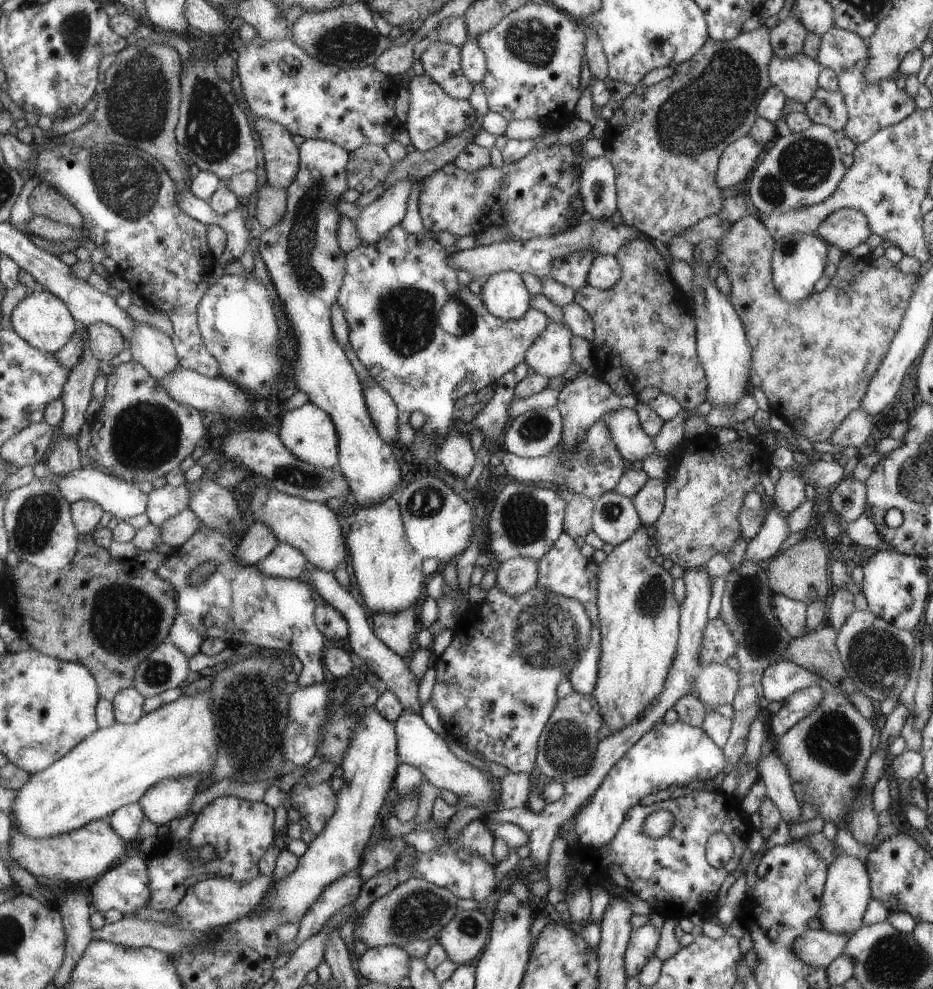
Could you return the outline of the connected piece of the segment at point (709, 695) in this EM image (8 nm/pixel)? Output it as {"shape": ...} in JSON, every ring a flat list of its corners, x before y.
{"shape":[[701,663,694,675,696,697,709,707,731,704,738,689,738,674,726,665]]}

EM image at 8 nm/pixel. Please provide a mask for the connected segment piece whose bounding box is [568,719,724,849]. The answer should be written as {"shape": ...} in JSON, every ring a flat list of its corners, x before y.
{"shape":[[679,719,672,724,659,721,615,761,597,790,568,823,569,827,573,826,580,847,598,849,611,842,625,812,643,796,665,788,685,786,689,782,711,780,723,768,722,749,700,726,692,727]]}

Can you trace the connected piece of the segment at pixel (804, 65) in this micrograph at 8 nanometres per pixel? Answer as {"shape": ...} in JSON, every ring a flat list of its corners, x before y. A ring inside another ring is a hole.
{"shape":[[803,53,792,57,772,56,768,64,770,86,778,88,789,101,805,104,814,95,822,66]]}

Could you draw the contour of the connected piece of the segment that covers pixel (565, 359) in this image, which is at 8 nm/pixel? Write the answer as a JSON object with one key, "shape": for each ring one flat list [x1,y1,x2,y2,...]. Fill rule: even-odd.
{"shape":[[548,320,548,326,527,348,524,363,530,372,547,378,562,375,571,364,570,328]]}

